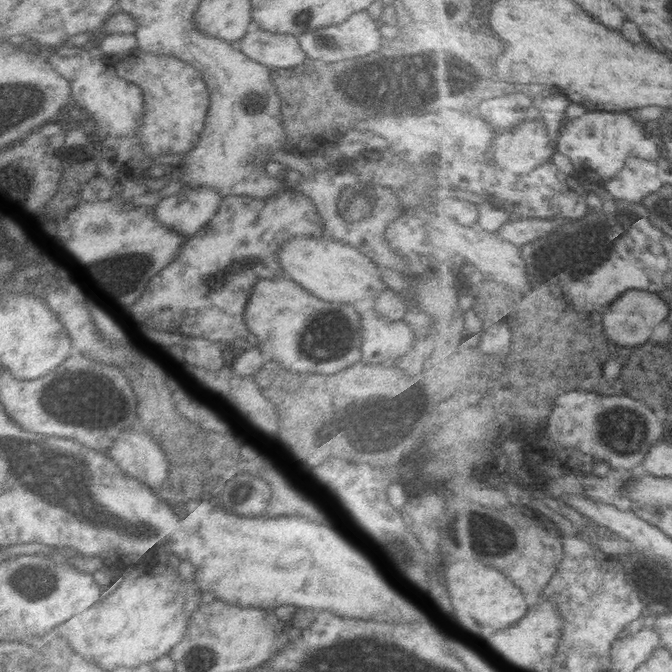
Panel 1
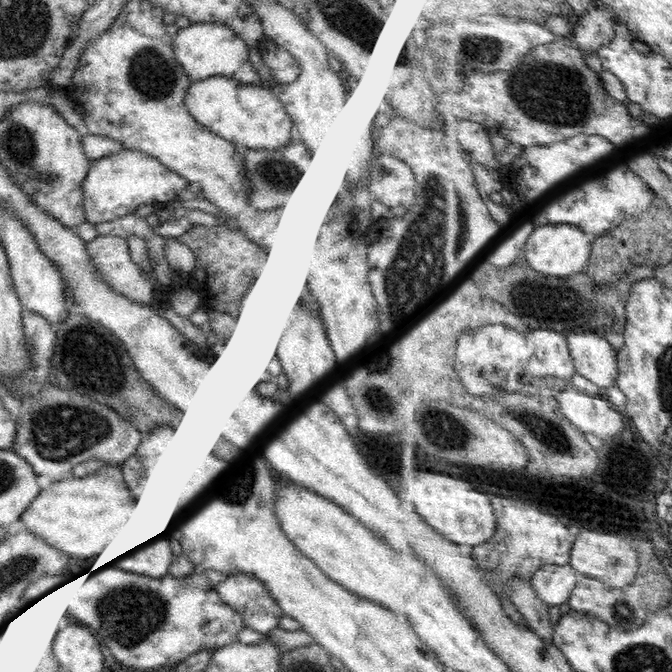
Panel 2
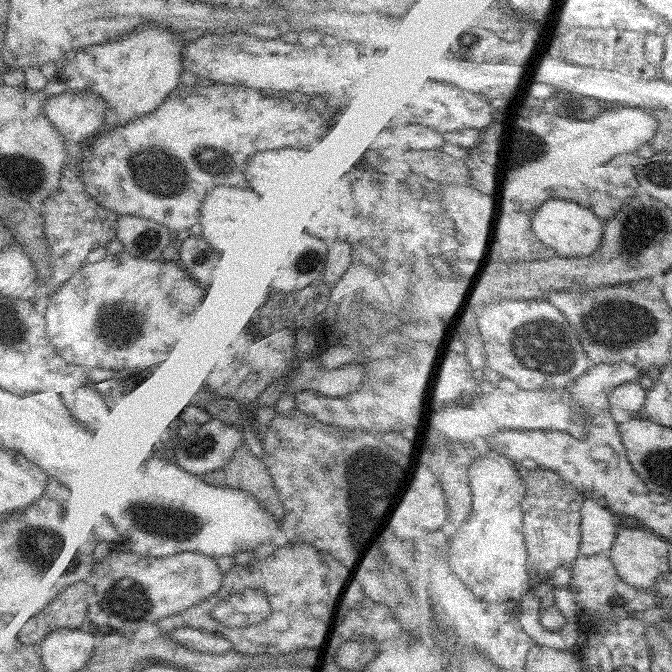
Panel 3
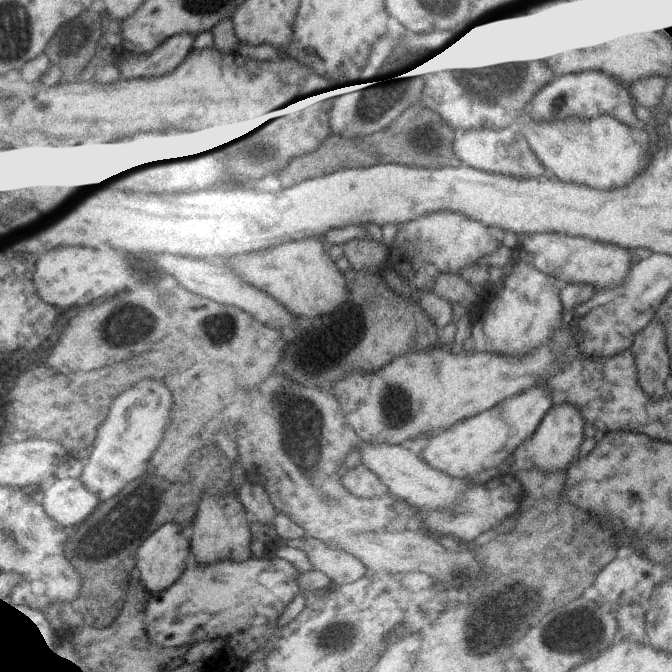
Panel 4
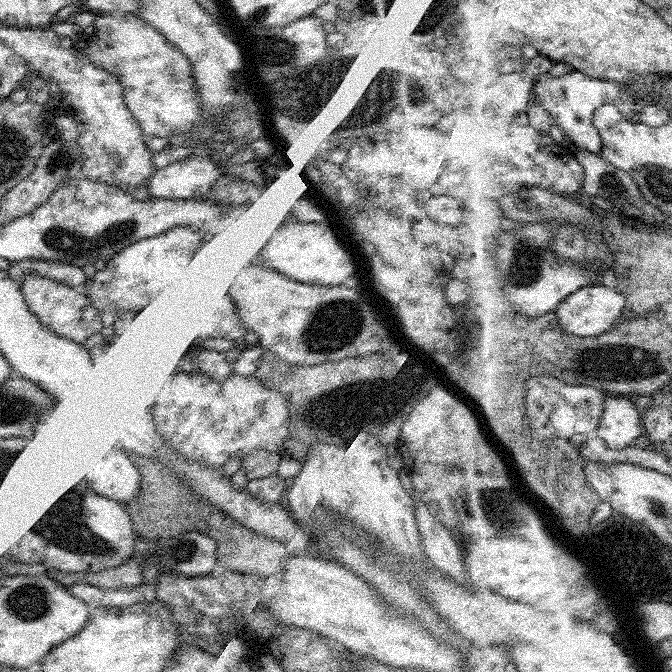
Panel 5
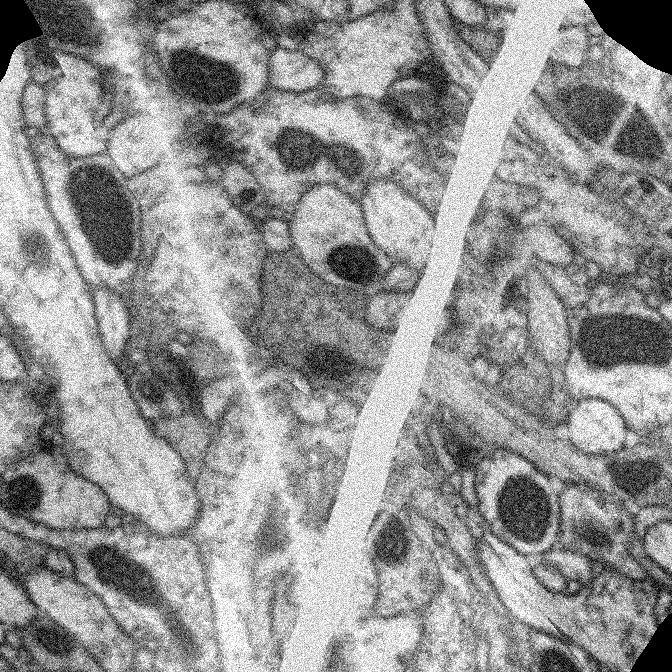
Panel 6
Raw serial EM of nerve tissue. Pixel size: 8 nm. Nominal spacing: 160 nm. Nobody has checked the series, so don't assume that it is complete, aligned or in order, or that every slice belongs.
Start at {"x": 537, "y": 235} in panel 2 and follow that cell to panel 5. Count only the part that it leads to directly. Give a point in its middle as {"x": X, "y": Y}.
{"x": 592, "y": 311}

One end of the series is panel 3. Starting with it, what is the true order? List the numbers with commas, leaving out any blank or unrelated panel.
3, 6, 1, 5, 4, 2

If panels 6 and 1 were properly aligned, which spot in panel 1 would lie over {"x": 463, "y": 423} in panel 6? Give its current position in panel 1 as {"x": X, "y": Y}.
{"x": 506, "y": 398}

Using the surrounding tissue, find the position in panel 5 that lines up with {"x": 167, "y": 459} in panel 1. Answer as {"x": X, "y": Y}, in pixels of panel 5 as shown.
{"x": 151, "y": 495}

